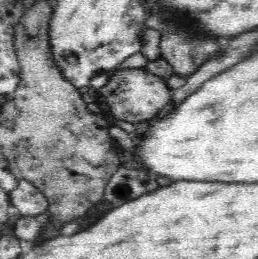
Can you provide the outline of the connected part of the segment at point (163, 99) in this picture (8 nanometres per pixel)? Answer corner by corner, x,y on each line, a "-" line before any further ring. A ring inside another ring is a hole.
143,67
140,68
124,68
115,73
107,82
101,87
97,94
105,96
109,112
113,114
113,118
117,121
125,121
129,123
141,123
144,121
151,121
159,110
171,102
173,98
173,89
167,86
165,78
153,73
145,71

